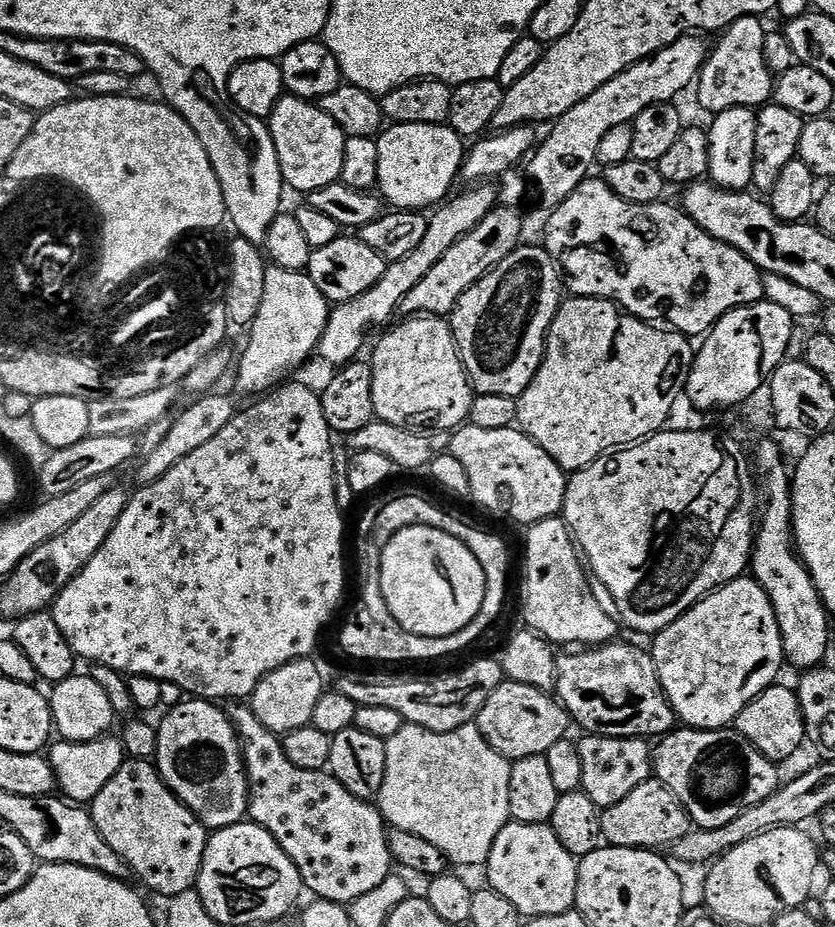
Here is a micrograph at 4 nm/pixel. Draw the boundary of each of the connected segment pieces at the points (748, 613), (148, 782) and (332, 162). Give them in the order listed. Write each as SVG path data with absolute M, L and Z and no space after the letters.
M745 574L705 596L673 624L655 633L650 653L664 693L677 717L690 728L728 728L738 714L758 694L777 683L780 667L785 667L784 643L774 614L774 606L760 583Z
M125 759L123 766L102 786L98 798L94 798L90 805L94 818L94 826L98 826L98 834L110 842L113 850L128 863L133 873L140 875L140 880L148 888L153 888L163 898L171 898L195 889L196 879L202 866L202 858L206 854L209 829L194 815L183 802L168 788L168 783L160 777L151 759Z
M285 94L274 106L266 123L274 138L284 183L291 191L293 188L301 194L317 192L340 180L346 137L338 122L323 112L319 103Z

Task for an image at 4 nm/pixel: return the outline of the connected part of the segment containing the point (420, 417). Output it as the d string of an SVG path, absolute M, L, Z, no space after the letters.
M427 314L401 321L400 325L389 327L375 341L376 349L375 344L371 349L376 419L413 430L455 430L461 427L470 414L474 389L456 349L451 323Z

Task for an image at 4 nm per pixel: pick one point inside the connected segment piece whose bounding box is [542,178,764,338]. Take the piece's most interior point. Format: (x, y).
(651, 260)

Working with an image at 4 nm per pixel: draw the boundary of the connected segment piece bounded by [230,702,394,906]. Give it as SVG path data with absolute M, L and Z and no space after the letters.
M240 702L231 709L232 723L240 736L240 747L244 749L244 759L248 770L248 816L251 823L262 826L276 839L278 846L298 866L300 877L304 880L305 889L313 897L329 900L335 904L350 906L362 894L370 894L381 882L393 875L394 861L388 845L389 829L375 803L360 800L338 778L334 778L328 770L302 770L302 766L294 766L290 758L286 758L281 737L272 732L252 712L247 703Z

